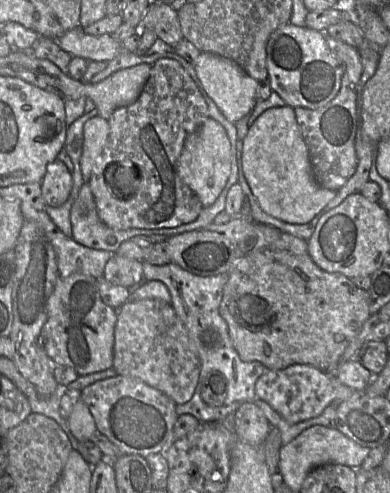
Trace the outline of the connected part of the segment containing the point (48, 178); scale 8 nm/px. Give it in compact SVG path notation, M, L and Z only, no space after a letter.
M56 159L49 163L40 182L41 194L46 206L63 205L70 195L72 184L72 174L62 161Z

